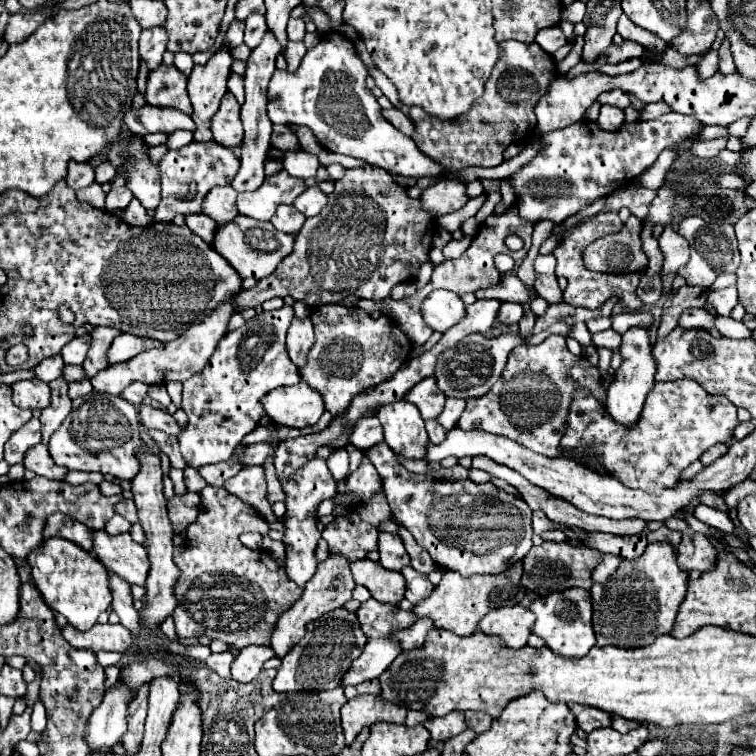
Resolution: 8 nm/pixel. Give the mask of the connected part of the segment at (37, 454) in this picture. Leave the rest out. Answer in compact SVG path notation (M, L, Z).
M41 443L31 447L25 455L25 467L31 469L35 475L41 475L41 477L47 477L47 479L57 479L57 481L63 481L65 475L69 473L67 467L59 467L51 461L49 457L49 451L47 447L43 447Z

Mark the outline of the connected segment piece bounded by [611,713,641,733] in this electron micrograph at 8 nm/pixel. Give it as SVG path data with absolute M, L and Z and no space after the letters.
M611 713L611 727L613 727L615 731L619 731L619 733L629 733L631 729L635 729L635 727L639 727L639 725L641 725L641 723L635 723L635 721L629 721L629 719L623 719L623 717Z

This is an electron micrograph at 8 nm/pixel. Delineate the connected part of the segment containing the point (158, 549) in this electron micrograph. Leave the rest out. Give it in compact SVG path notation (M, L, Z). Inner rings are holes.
M139 453L139 473L131 479L131 493L133 493L133 501L137 505L139 511L139 521L141 527L145 529L147 535L147 553L149 553L149 561L151 561L151 569L149 569L149 577L145 583L147 589L147 605L141 611L143 615L143 625L147 631L153 631L165 617L169 617L177 605L175 595L173 595L173 585L175 579L179 577L179 569L173 563L173 527L171 521L167 517L167 507L165 507L165 495L163 495L163 471L161 471L161 459L157 455L151 453Z

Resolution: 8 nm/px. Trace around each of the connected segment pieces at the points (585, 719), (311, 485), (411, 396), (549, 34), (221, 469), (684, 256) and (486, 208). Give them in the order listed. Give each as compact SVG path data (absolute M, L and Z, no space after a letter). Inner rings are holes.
M567 703L567 705L571 707L571 713L575 715L579 729L583 729L585 733L591 733L593 729L599 727L609 727L609 715L605 711L581 703Z
M311 459L303 469L299 469L295 473L295 477L289 483L283 483L283 491L287 493L285 505L287 505L287 513L285 513L285 555L287 555L287 575L291 577L291 581L295 581L297 585L307 585L307 581L315 575L317 571L317 559L315 559L315 547L319 541L319 531L315 527L317 517L315 517L315 509L323 499L329 499L335 495L335 481L329 473L327 461L325 459Z
M427 377L423 381L419 381L407 395L405 399L409 399L411 403L415 403L423 415L423 419L433 419L437 417L447 401L447 395L437 387L437 379Z
M555 25L555 27L547 27L547 29L539 31L539 35L535 37L535 43L539 43L539 47L543 47L543 51L553 55L557 49L567 45L567 37L563 35L561 27Z
M237 445L235 455L229 461L199 467L199 473L207 481L207 485L211 485L211 487L223 487L223 483L227 479L231 479L233 475L237 475L241 471L241 467L243 467L241 457L245 455L245 449L247 449L247 445Z
M667 225L661 233L659 247L663 253L663 273L677 273L689 261L689 243L673 229L673 225Z
M499 190L488 194L487 199L484 202L483 206L475 215L475 218L480 225L481 223L484 223L485 219L493 213L495 207L499 204L500 201L501 194Z

